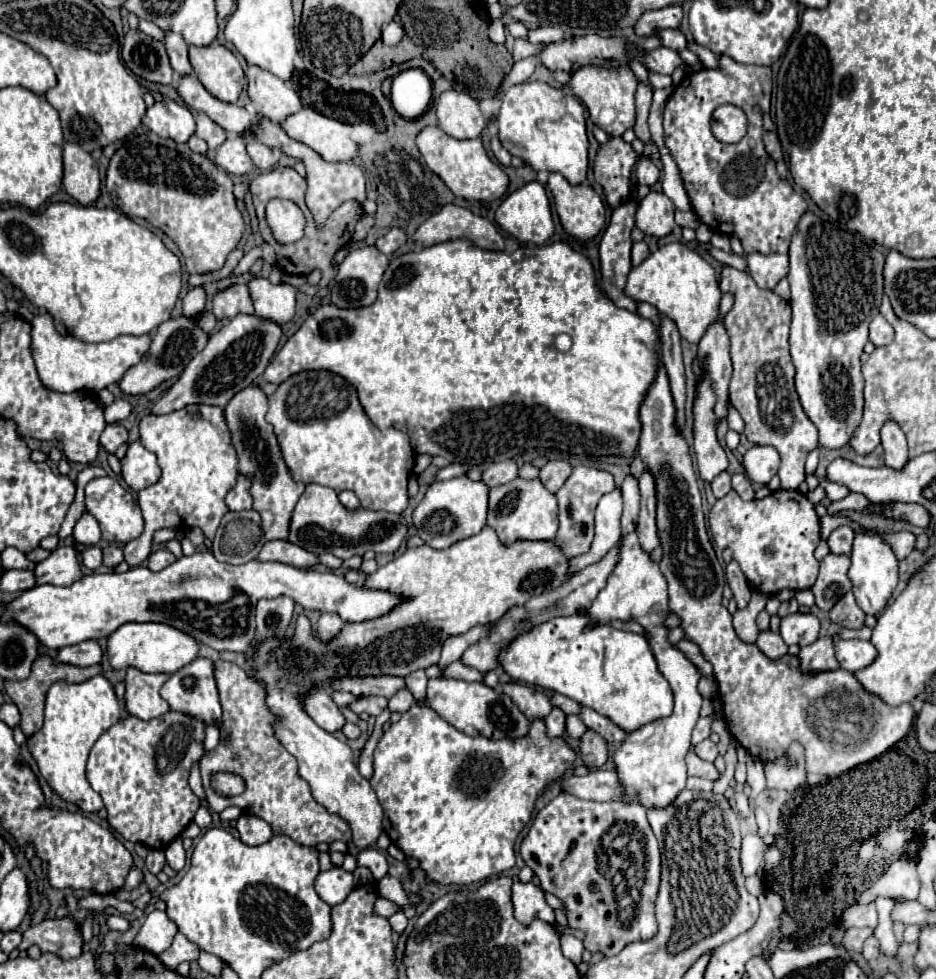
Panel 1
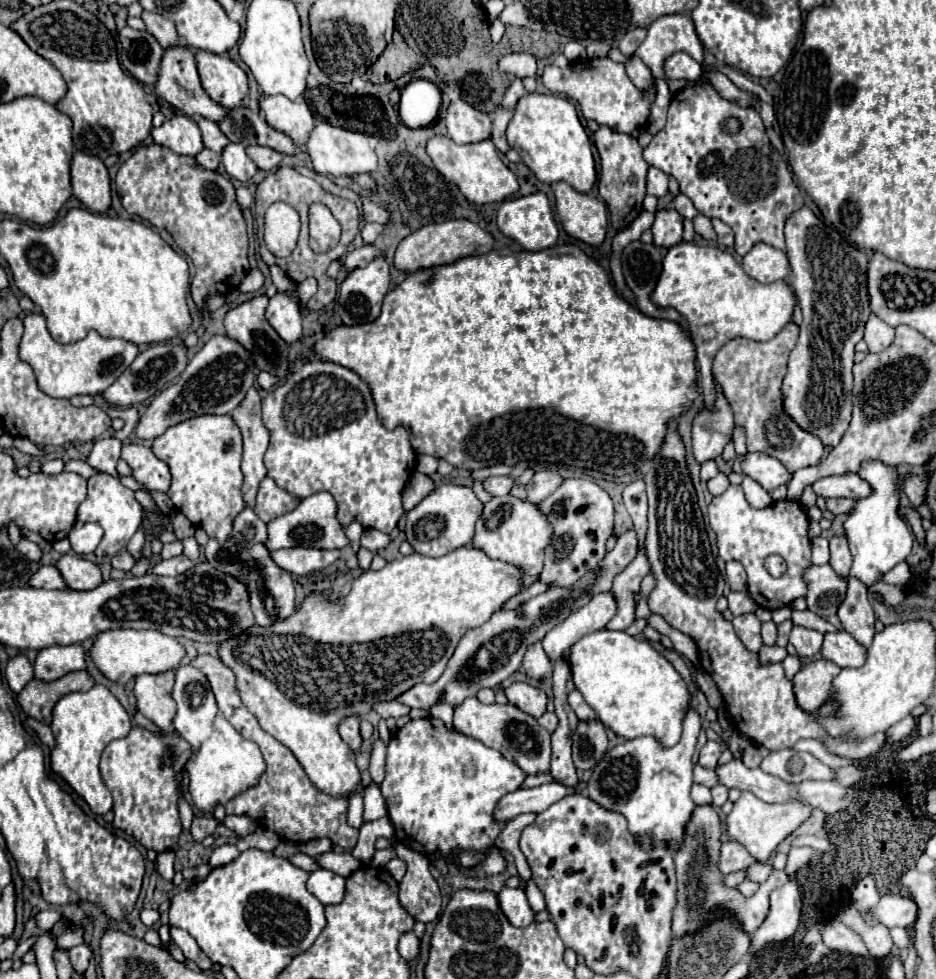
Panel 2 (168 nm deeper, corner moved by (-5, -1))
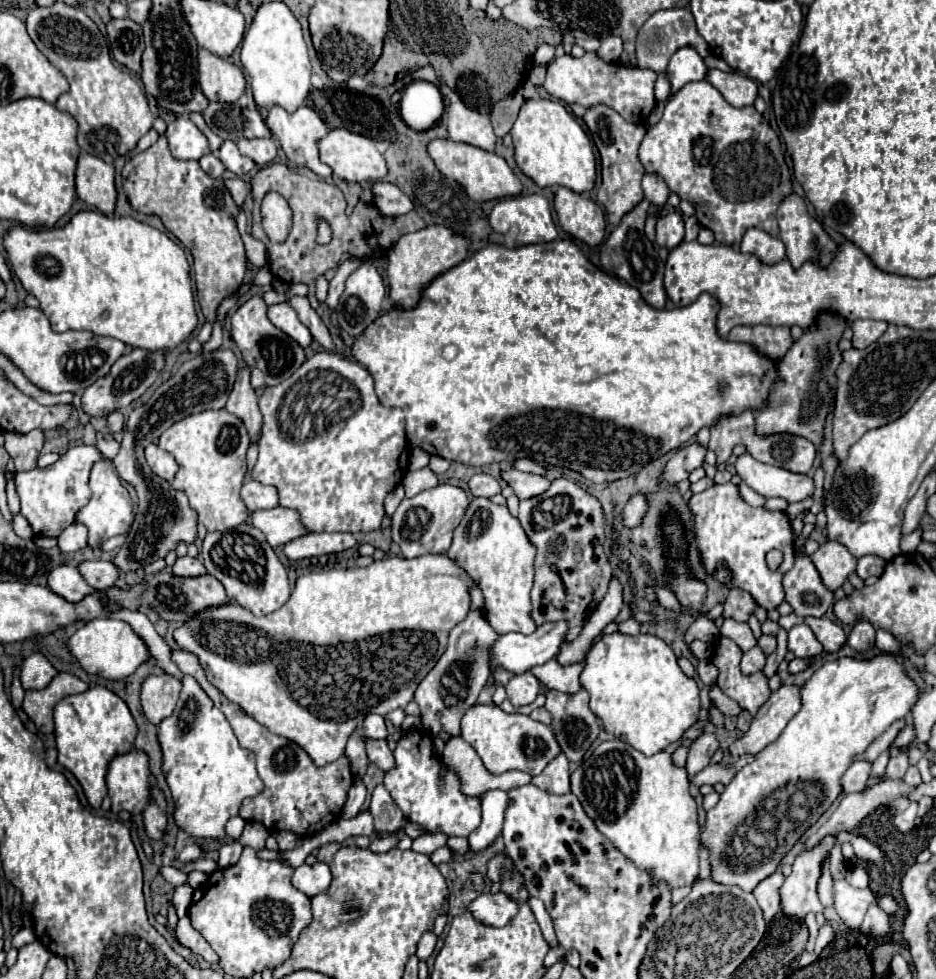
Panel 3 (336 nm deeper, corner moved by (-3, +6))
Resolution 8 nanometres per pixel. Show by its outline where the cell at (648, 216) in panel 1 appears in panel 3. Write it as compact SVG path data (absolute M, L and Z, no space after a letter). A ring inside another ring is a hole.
M670 211L666 217L658 219L656 225L656 243L668 249L674 249L684 239L684 221L678 211Z

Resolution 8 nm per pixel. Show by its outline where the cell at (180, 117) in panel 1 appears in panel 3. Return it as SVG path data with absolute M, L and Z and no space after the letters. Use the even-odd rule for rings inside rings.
M178 117L176 121L168 123L164 137L168 139L170 153L176 159L196 159L198 161L202 153L210 153L206 137L186 117Z

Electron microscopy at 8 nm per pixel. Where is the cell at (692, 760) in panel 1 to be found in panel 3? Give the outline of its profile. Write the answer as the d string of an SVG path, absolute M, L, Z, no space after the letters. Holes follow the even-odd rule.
M856 761L856 763L852 763L850 769L840 779L842 791L846 795L848 793L856 793L856 791L864 791L866 783L868 783L868 777L870 777L870 763L868 761Z

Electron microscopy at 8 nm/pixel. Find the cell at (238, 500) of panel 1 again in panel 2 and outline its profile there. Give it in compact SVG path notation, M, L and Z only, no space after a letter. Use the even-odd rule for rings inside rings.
M250 388L246 398L232 410L230 416L238 424L244 438L244 456L242 456L244 502L246 506L254 506L258 484L266 476L264 454L268 448L268 430L262 424L258 390Z

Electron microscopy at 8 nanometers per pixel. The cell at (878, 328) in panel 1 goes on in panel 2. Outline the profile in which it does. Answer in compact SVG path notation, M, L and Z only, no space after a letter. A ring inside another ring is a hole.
M870 316L864 328L864 340L868 344L868 352L882 352L894 340L894 328L884 324L880 318Z

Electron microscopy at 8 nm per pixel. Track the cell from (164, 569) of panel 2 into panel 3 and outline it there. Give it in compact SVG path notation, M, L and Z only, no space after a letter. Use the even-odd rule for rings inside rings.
M184 555L184 557L176 559L176 563L172 565L172 573L180 575L180 577L198 577L198 573L206 573L206 569L200 559Z

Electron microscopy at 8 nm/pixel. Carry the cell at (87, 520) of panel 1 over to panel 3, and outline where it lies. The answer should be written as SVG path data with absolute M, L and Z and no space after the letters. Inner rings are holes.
M72 523L70 527L66 527L60 537L58 537L58 547L64 553L72 553L78 549L84 549L88 545L88 529L82 523Z

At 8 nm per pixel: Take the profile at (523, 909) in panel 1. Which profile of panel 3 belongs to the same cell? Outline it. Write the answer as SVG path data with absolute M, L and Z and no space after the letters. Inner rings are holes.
M498 891L498 893L482 893L468 905L468 909L484 925L504 927L518 913L520 905L512 895Z

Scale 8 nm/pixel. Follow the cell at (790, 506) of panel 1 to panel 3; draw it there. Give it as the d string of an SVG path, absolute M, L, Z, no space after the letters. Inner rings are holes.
M724 483L712 485L710 489L696 493L690 499L690 509L696 515L696 543L702 551L702 559L708 571L716 571L720 565L732 569L730 587L740 587L748 591L754 601L764 609L776 609L784 601L782 577L794 565L794 531L790 517L784 511L770 511L766 507L750 507L738 491L738 485ZM770 549L780 549L784 553L784 563L778 571L766 567L764 555Z

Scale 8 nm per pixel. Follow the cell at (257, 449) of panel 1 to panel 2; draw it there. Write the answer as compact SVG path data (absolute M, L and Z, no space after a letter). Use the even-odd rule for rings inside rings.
M264 478L260 482L260 488L256 494L256 506L254 506L254 512L258 514L258 518L262 518L264 522L270 522L284 512L294 510L296 506L298 502L286 490L278 488L272 478Z

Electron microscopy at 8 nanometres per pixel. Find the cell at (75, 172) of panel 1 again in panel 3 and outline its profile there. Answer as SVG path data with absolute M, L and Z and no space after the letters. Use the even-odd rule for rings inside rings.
M82 151L76 167L76 193L88 205L112 215L116 205L114 167L104 163L100 157Z

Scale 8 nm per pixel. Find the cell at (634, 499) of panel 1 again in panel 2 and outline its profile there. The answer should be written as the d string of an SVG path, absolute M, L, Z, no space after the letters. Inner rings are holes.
M628 530L618 538L614 550L606 554L602 564L596 570L588 572L584 578L580 578L572 588L552 588L536 598L530 598L522 606L522 612L524 612L522 618L518 616L518 610L494 612L486 624L482 624L480 628L472 628L462 636L452 658L448 660L446 670L442 672L442 676L436 682L416 684L408 692L404 692L398 698L398 702L406 704L410 708L430 710L434 704L438 704L442 700L442 702L450 704L452 708L456 708L456 704L460 704L460 700L466 700L468 696L476 696L478 690L498 686L500 682L504 682L508 676L512 676L522 666L522 656L524 656L528 644L542 640L548 630L552 630L556 624L560 624L570 612L588 604L588 600L592 596L596 596L600 592L608 592L612 588L614 576L618 572L622 572L636 558L636 552L638 552L636 532Z

